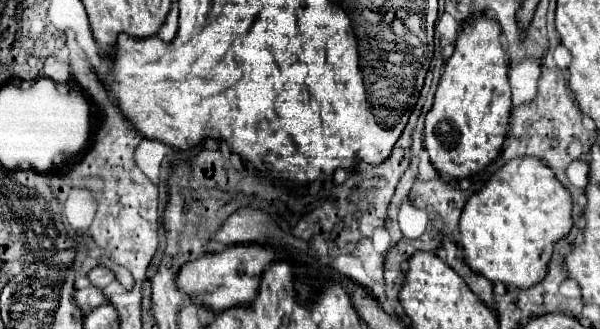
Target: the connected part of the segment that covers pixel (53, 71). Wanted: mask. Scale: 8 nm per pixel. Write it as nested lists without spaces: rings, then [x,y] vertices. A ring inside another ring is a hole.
[[[49,57],[45,61],[45,71],[41,73],[41,77],[49,77],[55,83],[69,83],[69,79],[71,79],[69,61],[59,61],[57,57]]]

